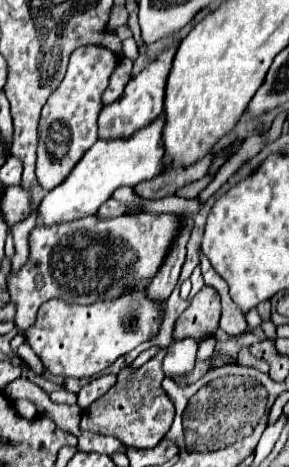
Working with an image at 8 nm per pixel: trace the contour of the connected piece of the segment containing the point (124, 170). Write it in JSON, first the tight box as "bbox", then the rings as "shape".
{"bbox":[39,113,165,225],"shape":[[[165,113],[129,137],[97,139],[97,143],[75,165],[75,169],[65,179],[65,183],[61,183],[43,197],[39,205],[41,223],[53,225],[53,223],[81,219],[81,215],[93,215],[97,213],[101,203],[105,203],[111,197],[111,193],[117,187],[123,185],[135,187],[141,181],[149,181],[161,175],[163,173],[161,163],[165,163],[165,147],[161,139],[163,125],[165,125]]]}

